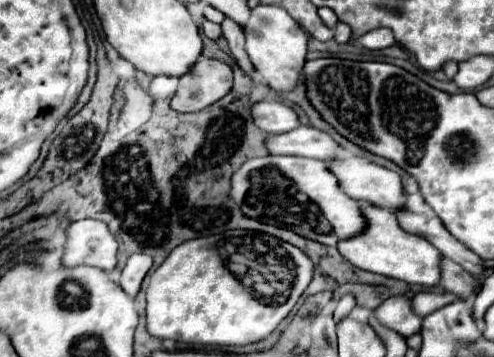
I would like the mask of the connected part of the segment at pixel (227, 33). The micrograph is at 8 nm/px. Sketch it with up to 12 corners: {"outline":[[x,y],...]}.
{"outline":[[226,18],[222,22],[224,38],[230,52],[250,78],[252,66],[244,50],[244,32],[238,24]]}

